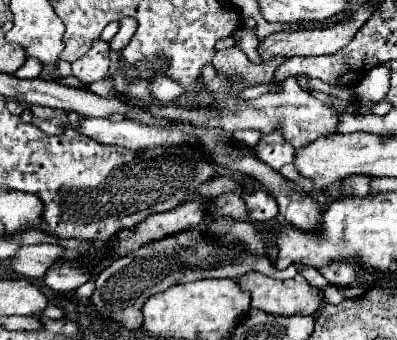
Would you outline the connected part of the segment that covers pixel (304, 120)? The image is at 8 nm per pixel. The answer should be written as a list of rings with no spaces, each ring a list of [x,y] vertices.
[[[288,77],[282,83],[278,93],[266,93],[254,101],[244,101],[244,99],[228,99],[228,101],[218,101],[218,107],[228,107],[228,115],[218,117],[214,111],[204,111],[204,109],[184,109],[184,107],[150,107],[152,115],[156,117],[166,117],[172,121],[188,121],[196,125],[214,125],[214,127],[224,127],[228,133],[236,129],[258,129],[262,133],[268,133],[276,125],[282,125],[286,141],[296,149],[304,149],[308,143],[318,139],[320,135],[334,133],[334,127],[338,123],[338,115],[334,109],[322,105],[316,101],[308,91],[304,91],[296,77]]]

